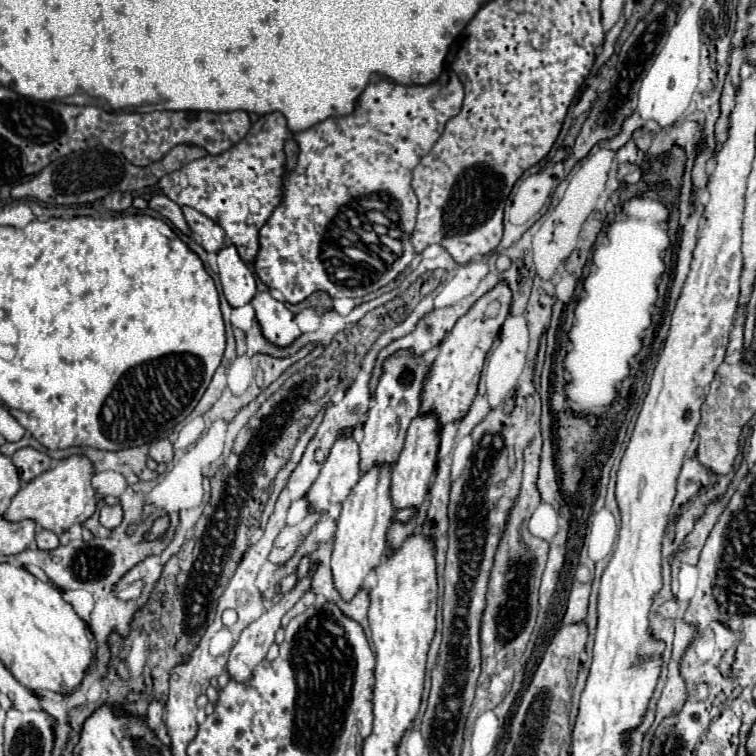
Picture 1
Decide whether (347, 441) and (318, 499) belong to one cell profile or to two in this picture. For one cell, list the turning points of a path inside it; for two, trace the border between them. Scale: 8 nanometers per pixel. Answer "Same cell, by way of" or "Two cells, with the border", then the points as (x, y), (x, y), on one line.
Same cell, by way of (337, 452)

